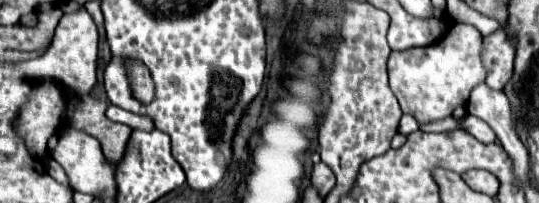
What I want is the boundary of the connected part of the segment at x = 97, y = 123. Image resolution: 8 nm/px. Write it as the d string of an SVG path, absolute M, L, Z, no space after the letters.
M105 94L76 95L72 101L79 100L83 100L83 106L73 110L71 126L95 136L103 146L105 160L117 162L125 152L131 128L105 118L105 110L109 106Z

